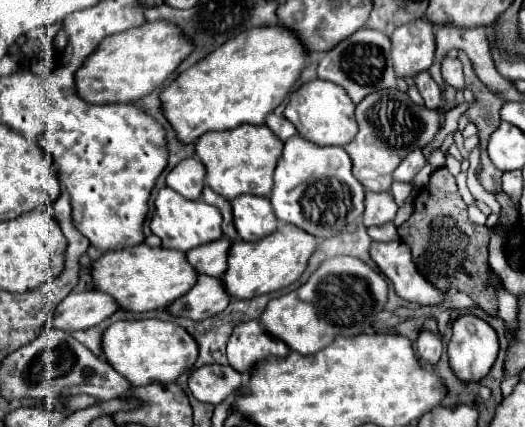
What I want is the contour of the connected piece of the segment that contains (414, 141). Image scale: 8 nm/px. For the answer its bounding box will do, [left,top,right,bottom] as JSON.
[345,88,441,192]

